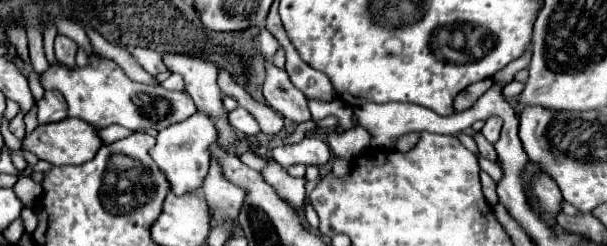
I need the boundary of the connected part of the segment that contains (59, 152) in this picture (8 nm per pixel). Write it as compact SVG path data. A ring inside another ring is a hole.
M65 118L65 120L53 122L53 124L39 124L23 140L23 150L29 150L29 152L37 154L41 160L47 160L55 166L83 164L83 162L91 160L101 146L103 146L103 142L99 138L97 128L93 128L91 124L85 124L85 120L77 120L77 118Z

